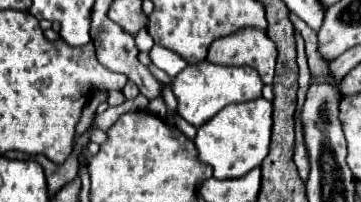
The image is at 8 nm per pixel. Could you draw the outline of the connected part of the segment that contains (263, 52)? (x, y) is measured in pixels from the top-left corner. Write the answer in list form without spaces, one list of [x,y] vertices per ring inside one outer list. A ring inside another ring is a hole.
[[[247,27],[229,37],[221,37],[211,43],[207,61],[213,65],[233,65],[233,67],[253,67],[261,75],[265,85],[273,83],[277,49],[273,41],[261,31]]]

